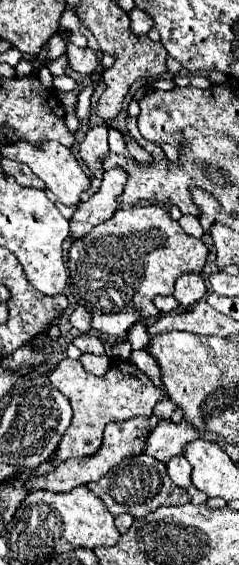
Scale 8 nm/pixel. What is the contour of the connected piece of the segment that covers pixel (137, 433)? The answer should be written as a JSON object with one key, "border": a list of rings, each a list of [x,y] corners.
{"border":[[[153,414],[151,418],[131,418],[131,420],[125,420],[125,422],[109,422],[105,426],[105,438],[103,438],[103,446],[91,454],[91,456],[85,456],[85,458],[69,458],[61,464],[57,464],[53,468],[53,472],[49,474],[43,474],[43,476],[31,476],[27,480],[27,486],[25,490],[29,492],[35,492],[35,490],[51,490],[51,492],[69,492],[73,490],[75,486],[81,486],[81,484],[89,484],[89,482],[95,482],[99,478],[103,478],[113,466],[117,466],[117,462],[121,462],[123,458],[129,458],[129,456],[137,456],[145,450],[145,442],[151,434],[151,430],[157,426],[159,418]]]}

